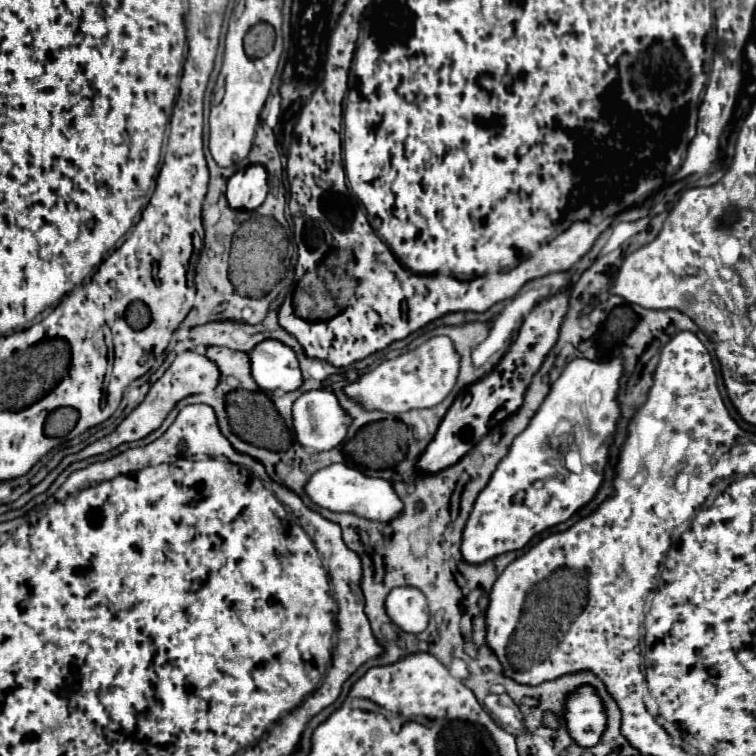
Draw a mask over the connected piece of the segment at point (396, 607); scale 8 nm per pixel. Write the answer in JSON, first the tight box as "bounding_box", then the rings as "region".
{"bounding_box":[386,586,428,634],"region":[[[414,586],[394,588],[386,598],[386,610],[392,622],[404,632],[418,634],[428,626],[428,602],[424,594]]]}

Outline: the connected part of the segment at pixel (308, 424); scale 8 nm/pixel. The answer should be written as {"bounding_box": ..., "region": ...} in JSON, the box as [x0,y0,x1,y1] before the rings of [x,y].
{"bounding_box":[292,390,352,450],"region":[[[312,390],[312,392],[304,392],[292,408],[294,414],[294,436],[298,438],[298,442],[302,442],[302,446],[310,448],[310,450],[332,450],[338,448],[348,434],[348,428],[352,424],[352,416],[340,406],[340,400],[334,392],[330,390]]]}

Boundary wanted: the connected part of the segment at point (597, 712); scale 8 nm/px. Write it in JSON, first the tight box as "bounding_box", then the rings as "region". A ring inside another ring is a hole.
{"bounding_box":[564,686,606,748],"region":[[[580,686],[574,694],[568,694],[564,718],[570,736],[584,748],[598,744],[606,728],[602,700],[590,690],[590,686]]]}

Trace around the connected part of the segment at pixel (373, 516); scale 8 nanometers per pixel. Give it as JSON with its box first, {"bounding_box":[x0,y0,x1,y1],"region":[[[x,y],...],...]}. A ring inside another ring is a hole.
{"bounding_box":[306,462,404,522],"region":[[[346,462],[330,464],[318,470],[306,484],[306,494],[322,508],[330,508],[334,512],[350,512],[350,514],[356,514],[374,522],[392,522],[404,512],[404,502],[396,494],[392,482],[384,478],[366,476],[362,470]]]}

